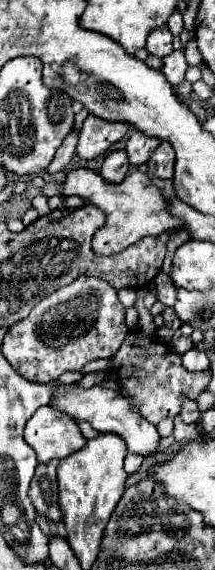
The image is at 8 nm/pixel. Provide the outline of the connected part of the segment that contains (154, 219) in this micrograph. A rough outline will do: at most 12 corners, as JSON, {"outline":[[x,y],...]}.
{"outline":[[73,169],[65,195],[105,211],[99,255],[183,227],[143,171],[109,185]]}

